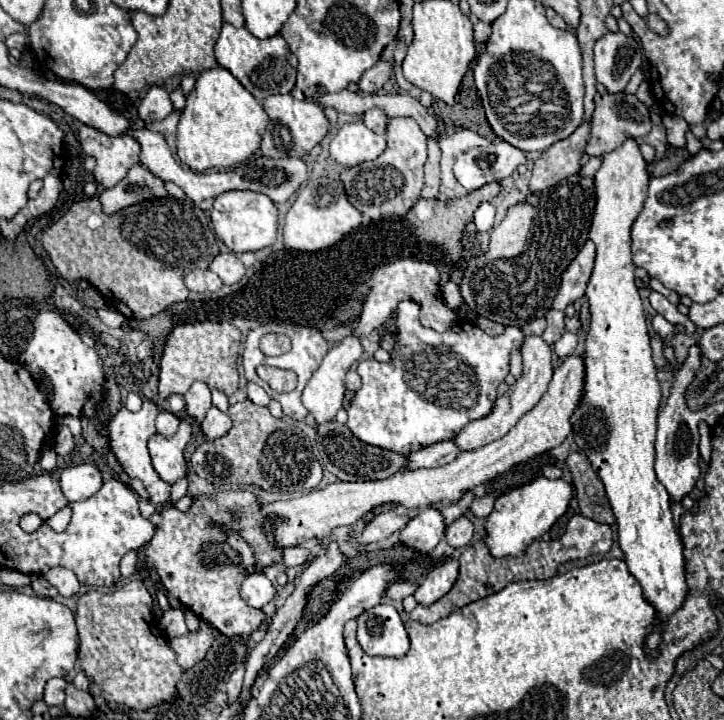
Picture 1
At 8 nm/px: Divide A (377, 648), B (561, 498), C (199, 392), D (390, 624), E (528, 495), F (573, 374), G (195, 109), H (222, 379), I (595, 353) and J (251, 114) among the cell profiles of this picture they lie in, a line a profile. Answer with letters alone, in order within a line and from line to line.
A D
B E
C
F
G J
H
I

